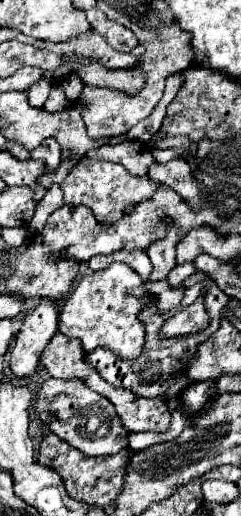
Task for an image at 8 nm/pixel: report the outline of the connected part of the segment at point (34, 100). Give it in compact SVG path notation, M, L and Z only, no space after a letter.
M43 80L43 82L39 82L39 84L33 84L33 86L27 90L29 102L31 102L33 106L41 108L41 106L45 104L47 96L49 96L49 88L51 88L51 84L49 84L47 80Z

